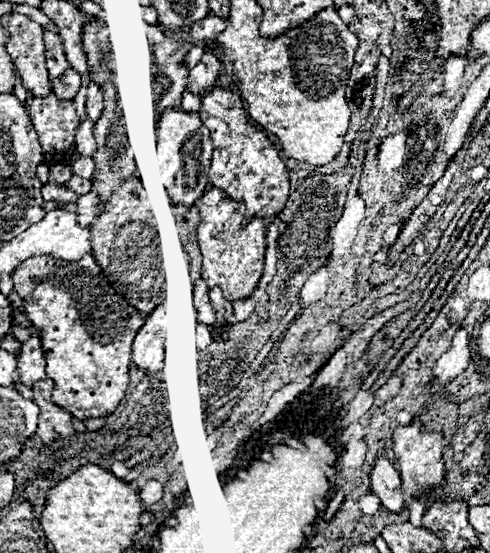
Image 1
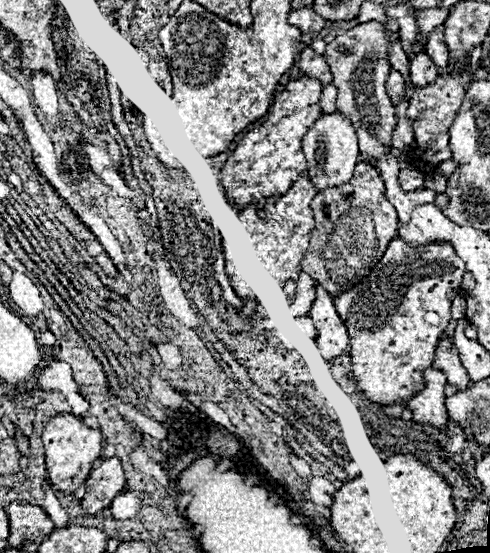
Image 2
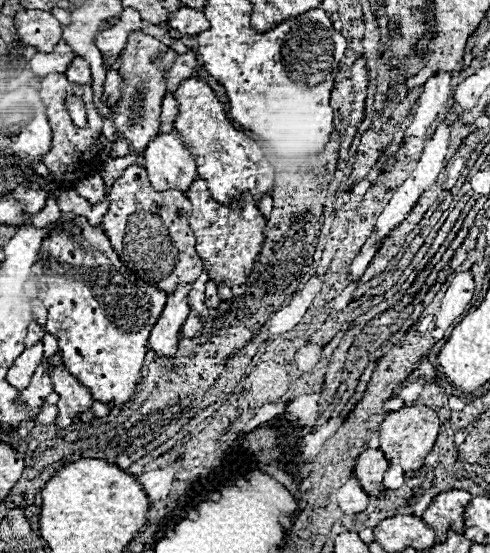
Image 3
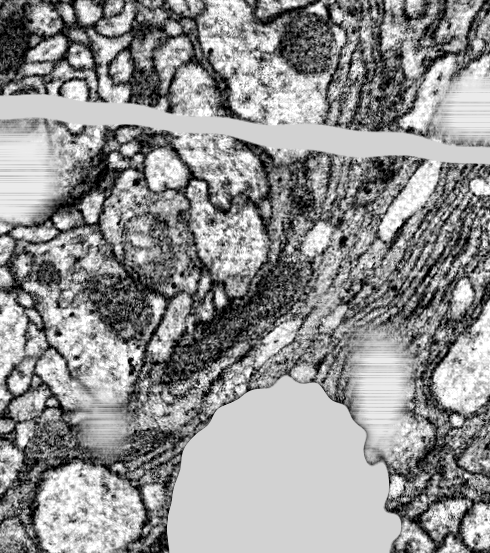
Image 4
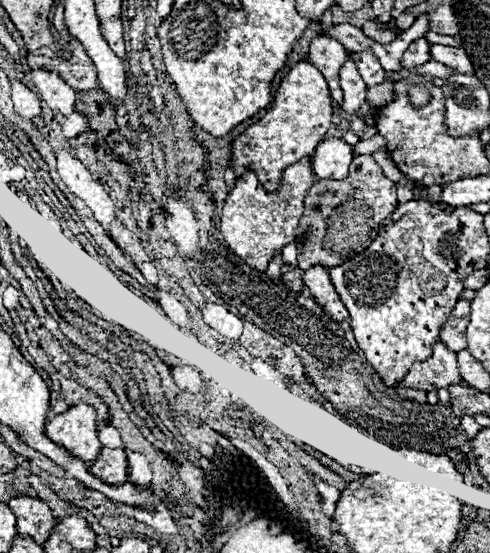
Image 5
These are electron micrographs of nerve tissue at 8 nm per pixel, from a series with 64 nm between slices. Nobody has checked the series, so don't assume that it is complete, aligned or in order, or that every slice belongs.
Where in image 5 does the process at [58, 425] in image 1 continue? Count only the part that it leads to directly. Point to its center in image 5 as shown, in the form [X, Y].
[441, 369]

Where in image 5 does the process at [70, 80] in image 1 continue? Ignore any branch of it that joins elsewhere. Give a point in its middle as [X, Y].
[419, 53]

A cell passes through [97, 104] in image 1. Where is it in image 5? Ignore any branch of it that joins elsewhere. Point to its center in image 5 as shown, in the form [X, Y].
[368, 67]

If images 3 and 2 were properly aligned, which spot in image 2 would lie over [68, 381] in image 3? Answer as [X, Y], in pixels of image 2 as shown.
[431, 376]

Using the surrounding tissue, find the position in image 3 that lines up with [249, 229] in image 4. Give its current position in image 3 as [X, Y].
[250, 217]

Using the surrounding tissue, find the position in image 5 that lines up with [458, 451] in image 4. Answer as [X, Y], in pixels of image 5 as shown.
[18, 457]

